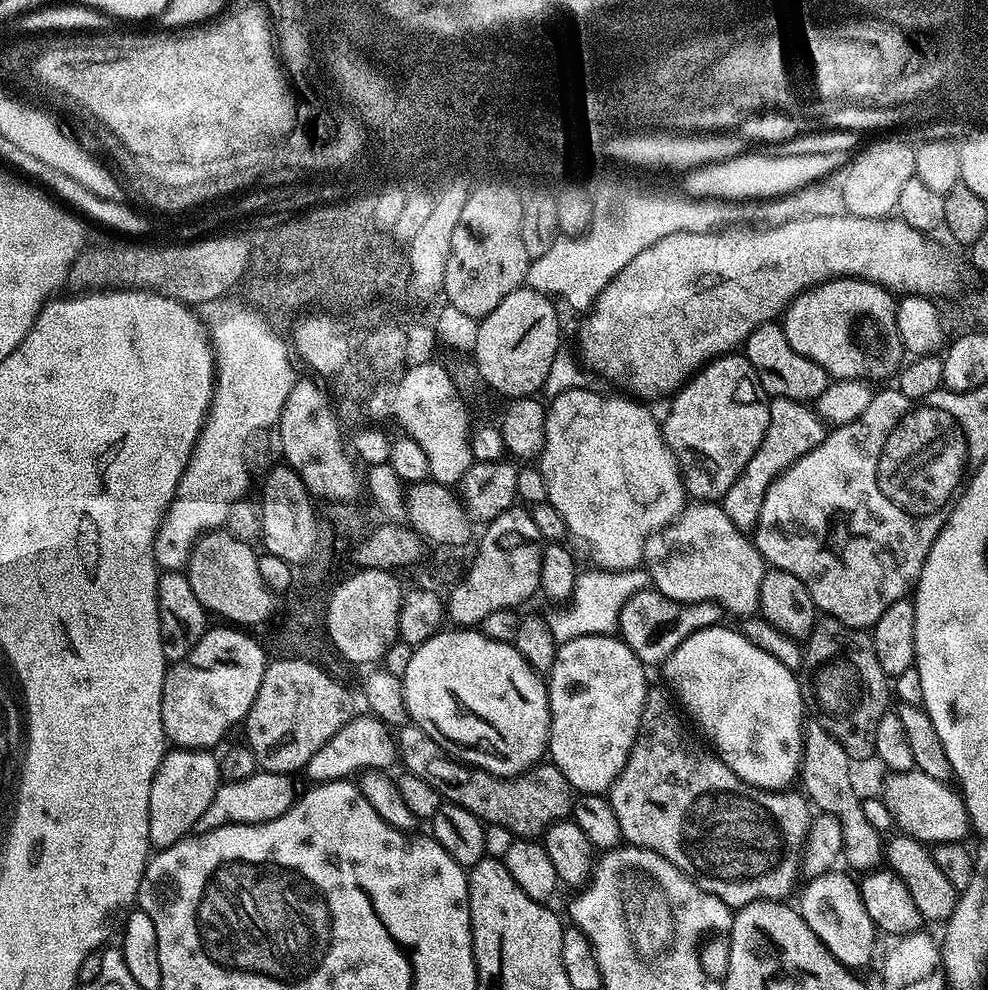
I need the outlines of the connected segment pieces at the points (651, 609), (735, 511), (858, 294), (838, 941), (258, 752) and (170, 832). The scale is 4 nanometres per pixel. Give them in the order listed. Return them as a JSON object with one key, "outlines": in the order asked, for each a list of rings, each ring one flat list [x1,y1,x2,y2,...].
{"outlines":[[[645,590,634,594,634,598,630,598,630,602,626,602,626,606,622,606,618,636,626,646,630,646,630,650,639,658,641,664,645,666,651,666,651,664,660,666,663,665,666,658,670,658,670,654,674,654,674,650,678,650,678,646,682,646,682,642,686,642,686,638,690,638,690,634,698,634,698,630,717,627,723,621,720,619,725,619,725,616,724,609,712,600,687,604,681,600,666,598,658,591]],[[775,397,770,403,770,426,766,426,766,434,762,438,762,446,754,450,754,458,746,462,742,474,734,478,734,486,726,490,722,507,726,518,734,522,741,530,755,529,758,514,762,510,762,502,766,498,766,490,787,468,794,466,798,458,810,454,814,446,821,444,828,436,829,429,823,420,807,403,790,398]],[[837,276,815,284,801,292,782,313,786,342,798,354,809,356,822,366,832,380,869,380,877,382,882,376,891,377,901,367,902,349,896,325,896,305,893,293,880,284,858,280,854,276]],[[840,871,823,872,821,876,811,877,800,896,798,911,810,930,814,930,826,950,830,950,830,954,834,954,840,964,853,970,861,970,871,962,872,955,876,952,878,929,872,923,870,914,866,914,859,883,855,879,851,880,847,871]],[[276,658,265,667,262,674,262,686,258,686,258,694,250,706,250,710,244,715,242,729,244,728,243,739,256,758,256,763,265,772,286,772,289,774,299,773,314,758,314,753,322,750,334,734,346,722,350,722,354,715,352,709,352,696,344,684,339,684,332,677,331,671,319,668,305,660,286,660]],[[173,747,165,751,162,762,154,774,154,782,150,782,150,834,148,843,153,849,169,848,174,842,184,839,195,829,198,818,202,818,206,806,214,802,214,794,220,789,222,777,220,775,220,761,211,751,203,748,178,748]]]}

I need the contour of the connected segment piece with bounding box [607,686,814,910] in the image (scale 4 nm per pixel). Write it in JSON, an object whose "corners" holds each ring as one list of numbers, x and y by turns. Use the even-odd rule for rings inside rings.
{"corners":[[649,687,648,697,644,703,642,718,638,726,638,734,634,738,634,746,626,758,626,766,621,770,620,777,614,781,607,793,608,800,612,803,614,815,618,817,621,837,633,848,645,848,662,858,666,858,666,862,678,866,678,870,685,872,702,890,714,894,733,910,745,908,747,904,759,900,787,901,792,887,796,884,796,879,802,876,802,857,808,843,810,829,814,823,814,812,810,807,807,795,801,794,799,791,797,791,798,793,792,792,793,790,755,788,753,784,747,784,742,778,738,778,738,774,734,774,734,770,730,770,730,766,723,764,711,747,705,746,703,743,700,745,692,737,693,729,686,723,681,709,674,703,673,697,663,687,661,688]]}

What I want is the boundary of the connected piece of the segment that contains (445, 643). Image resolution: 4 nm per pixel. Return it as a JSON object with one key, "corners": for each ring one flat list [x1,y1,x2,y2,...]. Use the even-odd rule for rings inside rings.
{"corners":[[441,630,435,636,431,636,426,642,415,645,412,649,412,657,409,664,406,665,406,670,402,677,404,682,404,701,406,702,409,721,417,724,426,734,430,734,430,738,434,738,434,742,438,742,438,746,442,746,442,750,446,750,450,755,456,757,457,760,463,760,465,764,470,764,474,768,492,772,496,776,516,776,520,772,527,772,529,768,545,759,548,750,548,735,550,734,552,715,548,705,547,683,541,678,541,675,527,664,527,660,518,652,513,643,503,644,494,638,484,635,479,630,452,631,456,632]]}

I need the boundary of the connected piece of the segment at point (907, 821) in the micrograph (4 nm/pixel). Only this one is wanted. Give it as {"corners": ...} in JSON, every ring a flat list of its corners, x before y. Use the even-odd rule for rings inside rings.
{"corners":[[912,769,908,772,901,772,901,773,895,773,890,779,892,779,888,786,884,790,884,794,882,796,889,812,892,814,895,822,898,824,899,828,897,828,903,835,908,835,912,836,918,841,922,841,925,844,929,846,935,846,938,844,952,844,952,843,961,843,965,838,965,834,969,833,970,830,970,825,968,823,968,811,965,808,965,802,963,796,960,795,959,791,955,788,952,787,949,783,946,783,945,781,934,779,930,776,928,776,926,773,917,770,917,769]]}

